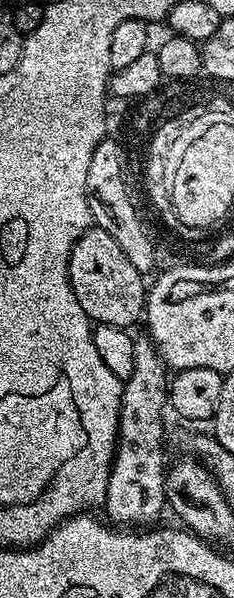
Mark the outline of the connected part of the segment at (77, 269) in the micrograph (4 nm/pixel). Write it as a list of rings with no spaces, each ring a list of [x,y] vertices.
[[[88,226],[87,232],[71,245],[69,273],[71,291],[77,297],[77,305],[85,309],[92,324],[134,328],[134,323],[144,318],[148,288],[143,287],[144,272],[133,269],[129,257],[117,246],[117,241],[105,233],[105,229]]]

